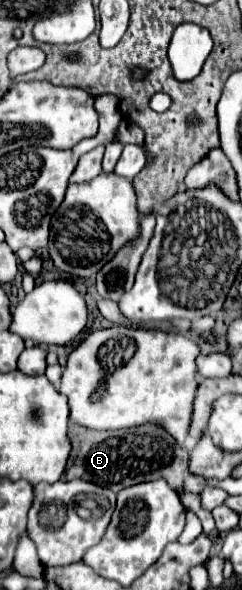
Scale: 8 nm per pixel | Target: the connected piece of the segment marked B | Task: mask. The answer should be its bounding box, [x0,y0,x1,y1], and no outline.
[62,424,188,492]

